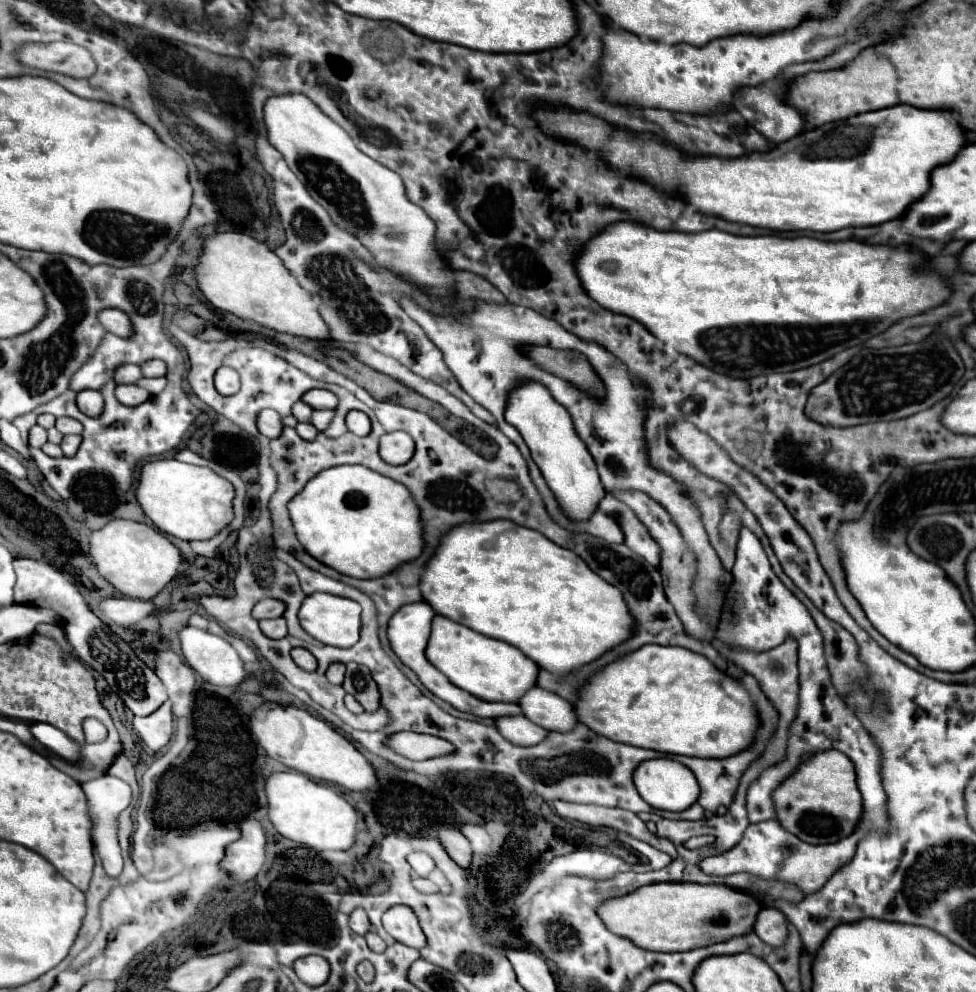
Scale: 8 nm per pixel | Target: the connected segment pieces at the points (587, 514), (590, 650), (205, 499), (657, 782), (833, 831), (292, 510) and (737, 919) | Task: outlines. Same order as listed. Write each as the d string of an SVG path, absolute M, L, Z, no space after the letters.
M527 382L511 392L505 420L521 432L549 490L559 502L561 512L573 522L589 520L599 508L599 498L603 498L605 490L599 482L599 474L591 454L573 428L569 412L551 398L545 386L539 386L537 382Z
M511 520L465 522L465 526L455 526L455 530L443 534L439 546L423 568L419 590L423 600L437 614L517 646L537 662L537 666L559 676L599 658L605 650L629 638L633 630L633 618L615 586L589 570L575 552L553 544L537 530L521 528Z
M173 458L151 460L141 466L135 498L147 518L165 534L181 540L205 540L233 520L233 486L209 468L191 466Z
M653 758L653 760L641 762L635 768L633 782L635 782L635 788L637 788L639 796L649 806L653 806L657 810L681 812L681 810L689 808L699 796L699 784L697 784L695 776L691 774L691 770L687 770L687 766L683 766L681 762L671 760L671 758Z
M839 750L805 754L803 762L771 794L783 830L809 844L837 842L853 832L861 816L861 796L855 784L853 762Z
M359 464L321 470L287 508L305 552L345 576L377 578L417 558L423 548L419 508L409 490Z
M661 882L641 886L623 898L601 902L599 918L603 918L607 930L631 938L639 948L651 952L685 952L749 932L759 910L761 908L753 898L721 884L701 886L689 882Z

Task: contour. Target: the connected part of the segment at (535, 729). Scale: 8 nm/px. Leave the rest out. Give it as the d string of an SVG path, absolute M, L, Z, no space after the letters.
M499 716L495 718L495 728L505 740L519 746L539 744L547 736L547 730L529 722L525 716Z

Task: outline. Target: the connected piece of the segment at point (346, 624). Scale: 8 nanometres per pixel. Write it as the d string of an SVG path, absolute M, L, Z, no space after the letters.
M311 594L303 600L303 606L299 608L299 622L307 634L311 634L315 640L337 646L337 648L351 648L359 640L359 614L361 606L349 598L333 596L333 594Z

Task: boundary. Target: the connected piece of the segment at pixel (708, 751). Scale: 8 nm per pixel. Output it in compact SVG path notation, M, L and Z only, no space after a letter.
M645 646L645 648L639 648L635 652L629 652L621 658L617 658L615 662L607 664L603 670L597 670L597 674L593 674L587 680L587 684L579 690L579 698L573 704L573 708L575 708L579 724L585 724L587 728L595 730L595 734L603 734L605 738L611 738L613 742L623 742L623 744L629 744L629 746L649 748L649 750L657 750L657 752L663 752L663 754L683 754L683 756L697 756L697 758L727 758L727 756L747 748L747 744L753 740L755 730L757 730L757 712L755 712L751 696L743 690L743 686L735 680L731 682L731 678L725 676L723 672L719 672L705 656L695 654L687 648L679 648L679 646Z

